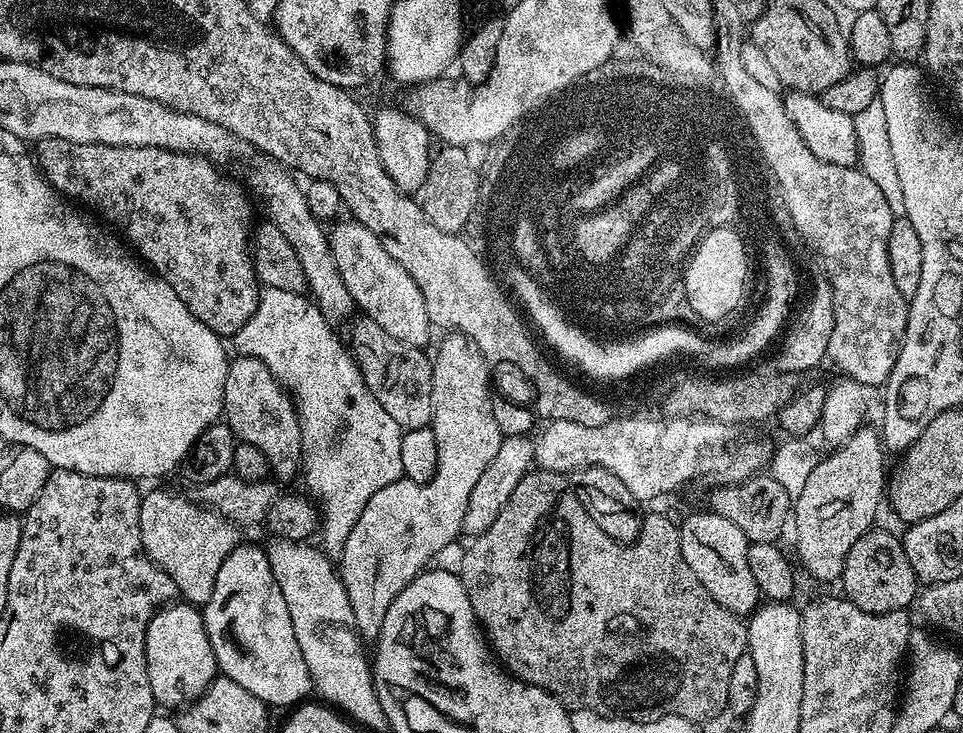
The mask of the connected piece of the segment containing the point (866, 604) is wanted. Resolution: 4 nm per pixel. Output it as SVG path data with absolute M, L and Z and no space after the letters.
M880 527L869 528L854 546L850 546L850 554L846 554L846 564L838 581L839 587L844 587L843 595L854 602L858 610L879 616L907 609L907 604L911 600L913 603L918 596L918 581L910 560L906 558L903 539Z

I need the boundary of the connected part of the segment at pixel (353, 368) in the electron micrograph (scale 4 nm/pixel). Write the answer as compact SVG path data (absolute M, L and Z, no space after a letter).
M264 288L256 304L256 313L236 331L230 344L237 348L235 351L239 355L261 360L270 370L270 374L274 374L274 378L280 381L280 385L288 389L288 395L296 406L302 434L302 480L304 476L308 483L307 491L319 501L319 531L322 536L324 532L322 548L325 553L338 554L344 549L346 538L354 522L358 522L366 502L370 502L370 498L374 498L374 494L382 490L382 486L390 486L403 477L404 432L398 422L394 422L394 418L390 418L386 410L382 410L382 404L376 400L376 393L370 387L369 381L361 375L355 359L342 340L340 345L332 328L335 327L321 314L320 307L315 302L310 302L307 295L290 290Z

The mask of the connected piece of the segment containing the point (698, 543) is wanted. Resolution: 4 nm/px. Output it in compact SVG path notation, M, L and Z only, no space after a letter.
M711 510L690 513L684 521L679 521L678 527L682 558L686 558L686 566L694 570L698 582L706 586L710 598L741 618L755 612L762 597L758 582L754 582L754 574L750 574L750 564L746 562L749 546L746 534L729 518Z

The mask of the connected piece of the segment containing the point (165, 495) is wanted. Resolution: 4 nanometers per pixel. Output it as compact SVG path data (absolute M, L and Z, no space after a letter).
M156 488L153 492L145 491L140 497L140 517L138 526L142 534L142 546L146 554L170 578L174 578L177 593L193 606L203 606L214 590L214 578L218 578L218 569L222 562L234 550L238 543L237 525L231 524L224 516L203 504L195 504L187 495L179 496L168 488Z

